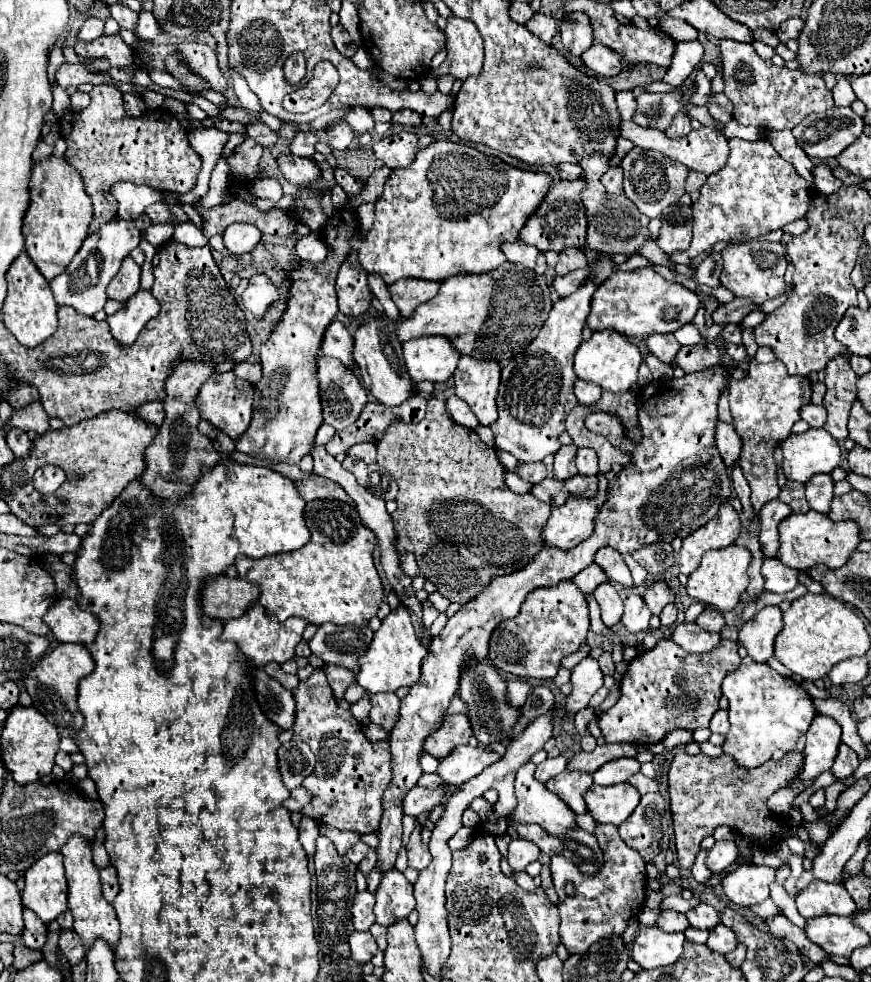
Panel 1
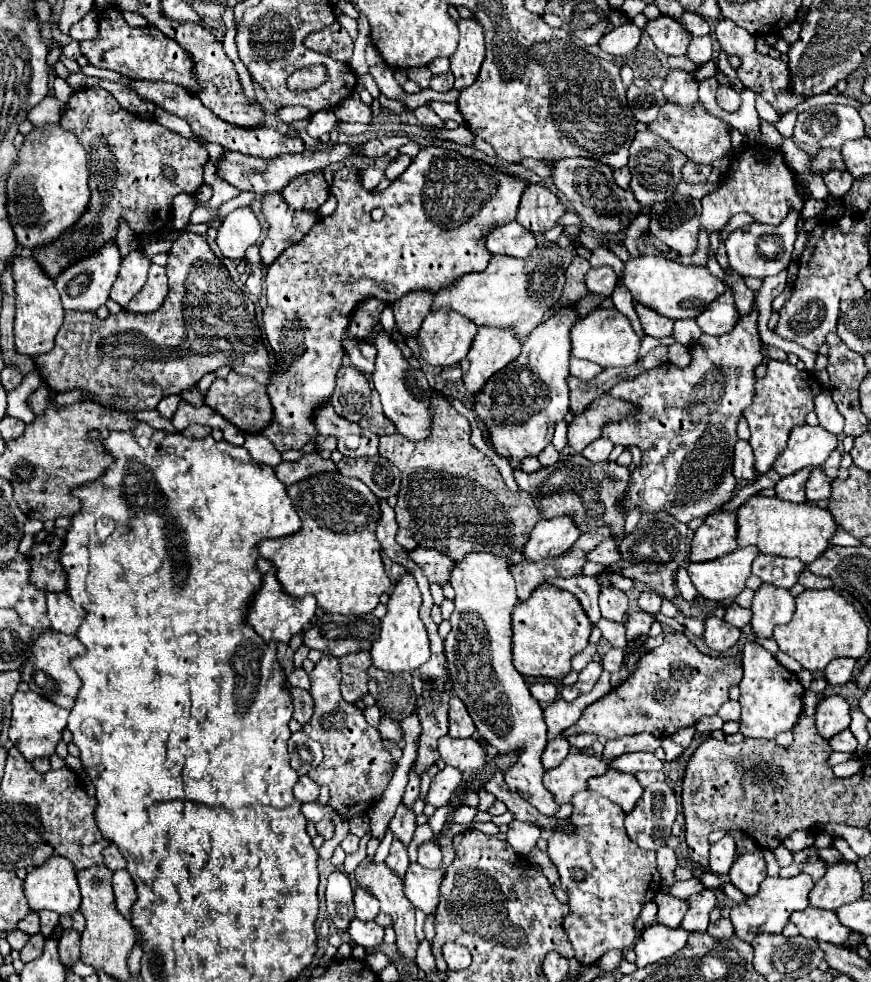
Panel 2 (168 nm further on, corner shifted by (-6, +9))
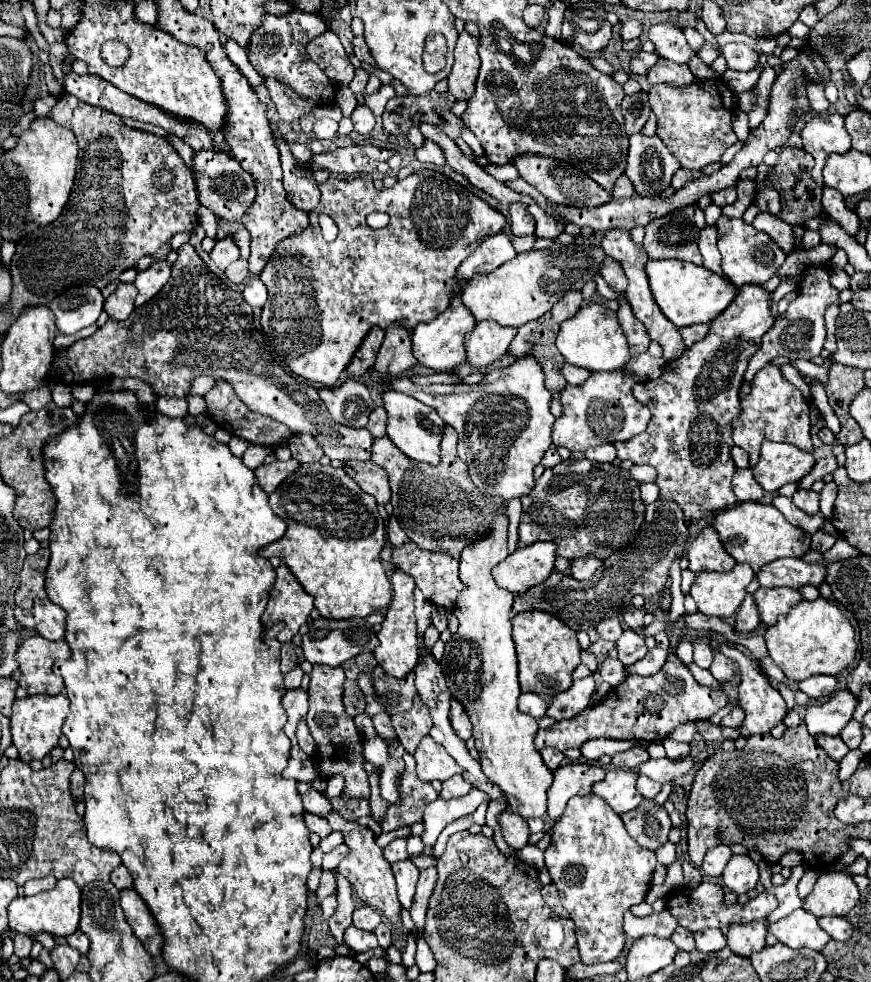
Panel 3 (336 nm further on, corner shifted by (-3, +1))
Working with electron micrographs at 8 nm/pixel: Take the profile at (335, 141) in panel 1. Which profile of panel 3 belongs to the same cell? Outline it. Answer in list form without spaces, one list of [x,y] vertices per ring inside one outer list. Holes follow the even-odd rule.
[[[361,104],[353,110],[351,114],[351,120],[353,120],[353,126],[355,126],[355,132],[361,134],[361,136],[369,136],[371,130],[375,128],[375,116],[373,112],[369,110],[369,106]]]

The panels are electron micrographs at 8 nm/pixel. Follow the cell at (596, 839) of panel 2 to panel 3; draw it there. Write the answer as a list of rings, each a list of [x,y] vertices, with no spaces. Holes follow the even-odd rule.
[[[593,794],[569,800],[563,816],[553,826],[551,844],[545,850],[545,866],[559,890],[563,908],[575,922],[583,964],[601,964],[619,958],[625,948],[623,916],[633,904],[645,900],[655,864],[655,852],[645,852],[645,848],[633,844],[621,816],[605,800]]]

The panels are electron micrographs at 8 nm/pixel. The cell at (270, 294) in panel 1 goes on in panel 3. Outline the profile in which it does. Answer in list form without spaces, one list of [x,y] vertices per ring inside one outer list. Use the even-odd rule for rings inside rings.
[[[259,278],[247,282],[245,284],[245,290],[243,290],[243,298],[253,308],[261,308],[265,304],[265,300],[267,300],[267,288],[265,288],[265,284]]]

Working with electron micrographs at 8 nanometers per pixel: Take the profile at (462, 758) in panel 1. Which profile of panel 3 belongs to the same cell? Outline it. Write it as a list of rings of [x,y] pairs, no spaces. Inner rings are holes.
[[[425,736],[415,752],[417,760],[417,776],[425,782],[431,780],[447,780],[455,774],[463,774],[463,768],[441,748],[441,744],[433,742],[431,736]]]

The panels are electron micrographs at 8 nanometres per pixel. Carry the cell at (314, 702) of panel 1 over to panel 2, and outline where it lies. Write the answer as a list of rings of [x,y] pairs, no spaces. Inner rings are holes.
[[[324,654],[316,668],[310,674],[310,694],[314,698],[314,716],[304,726],[304,732],[318,740],[324,752],[324,760],[318,768],[308,772],[308,776],[318,786],[330,788],[330,800],[328,804],[344,818],[354,818],[374,804],[376,796],[380,796],[390,778],[392,778],[392,756],[382,748],[380,732],[372,726],[368,726],[362,710],[356,708],[356,704],[350,704],[340,694],[340,662],[336,656]]]

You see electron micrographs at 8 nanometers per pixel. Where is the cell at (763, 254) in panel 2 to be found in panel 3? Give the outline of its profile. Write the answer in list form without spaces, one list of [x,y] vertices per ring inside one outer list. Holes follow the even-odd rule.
[[[721,216],[717,220],[715,228],[721,234],[719,240],[717,240],[719,252],[723,256],[721,268],[737,288],[741,288],[745,284],[763,284],[763,282],[767,282],[787,258],[787,252],[781,250],[779,244],[773,238],[765,236],[763,232],[757,232],[751,224],[745,224],[741,218]]]

